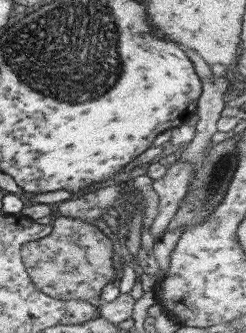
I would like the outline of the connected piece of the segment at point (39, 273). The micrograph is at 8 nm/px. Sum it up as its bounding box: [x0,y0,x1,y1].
[19,216,114,308]

